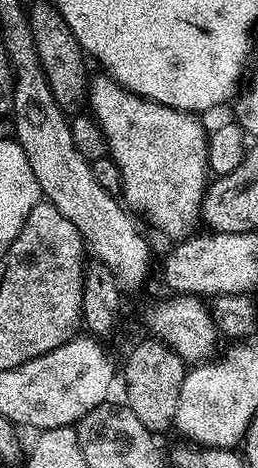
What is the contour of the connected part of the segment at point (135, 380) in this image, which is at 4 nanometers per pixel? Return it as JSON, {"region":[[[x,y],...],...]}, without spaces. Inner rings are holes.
{"region":[[[158,340],[151,342],[139,342],[131,350],[127,358],[127,367],[121,370],[121,378],[127,381],[126,405],[152,432],[159,430],[171,430],[175,413],[177,412],[177,396],[181,396],[181,384],[183,377],[188,372],[183,358],[168,348],[166,344]]]}

